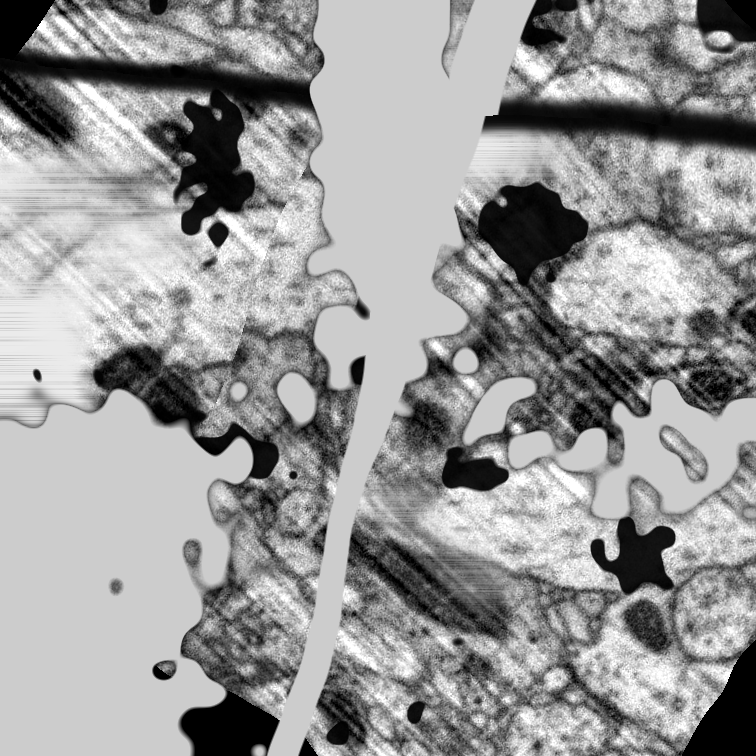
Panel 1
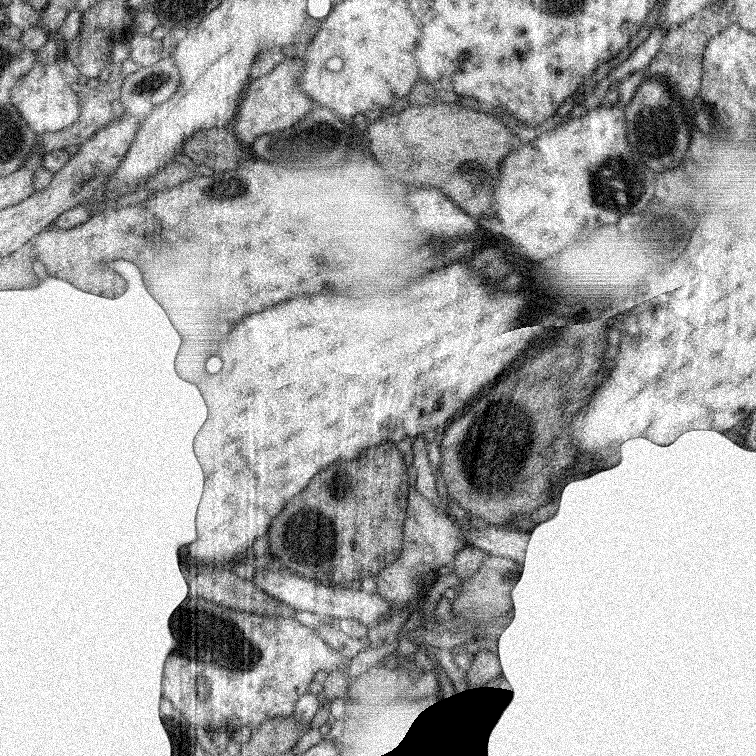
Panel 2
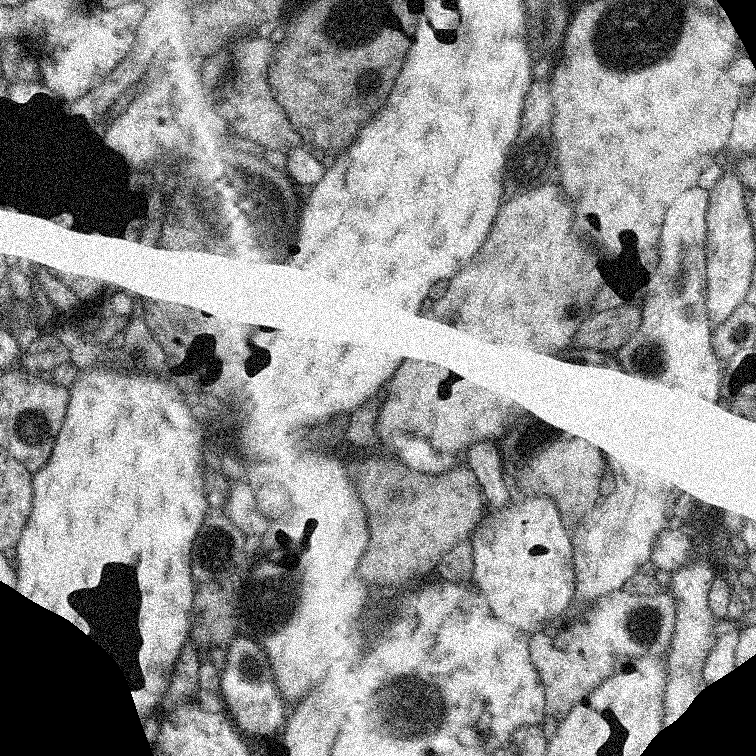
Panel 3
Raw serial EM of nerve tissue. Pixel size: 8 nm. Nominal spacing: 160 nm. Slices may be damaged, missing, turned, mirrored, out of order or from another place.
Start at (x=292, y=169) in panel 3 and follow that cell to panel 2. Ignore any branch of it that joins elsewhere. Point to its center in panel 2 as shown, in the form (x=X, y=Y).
(x=426, y=484)

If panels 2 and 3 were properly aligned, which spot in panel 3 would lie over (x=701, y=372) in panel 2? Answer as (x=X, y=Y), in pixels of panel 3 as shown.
(x=126, y=418)

